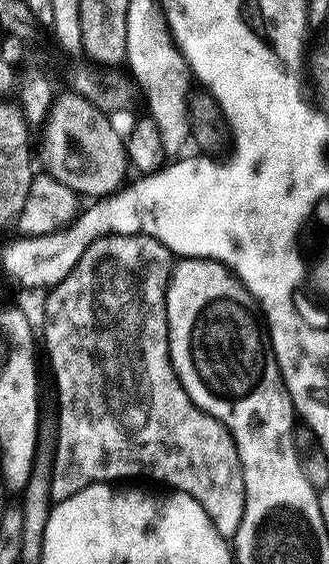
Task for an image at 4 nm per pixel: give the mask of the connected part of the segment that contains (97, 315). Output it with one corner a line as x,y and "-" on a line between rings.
113,233
107,237
100,237
78,259
78,263
58,284
51,286
48,298
44,301
44,345
48,348
48,359
52,363
52,377
56,380
56,401
60,404
60,414
56,417
56,458
50,467
51,482
49,493
53,502
70,499
70,495
78,495
91,485
101,483
124,483
127,477
149,477
152,481
161,481
168,485
169,490
185,493
194,498
206,511
210,523
225,539
235,538
238,523
242,523
244,510
244,480
242,467
238,459
238,451
230,431
218,419
214,419
202,407
198,407
186,395
182,383
172,366
172,357
168,354
168,316
166,315
166,291
168,280
172,278
174,264
173,254
155,237
137,235
122,235

